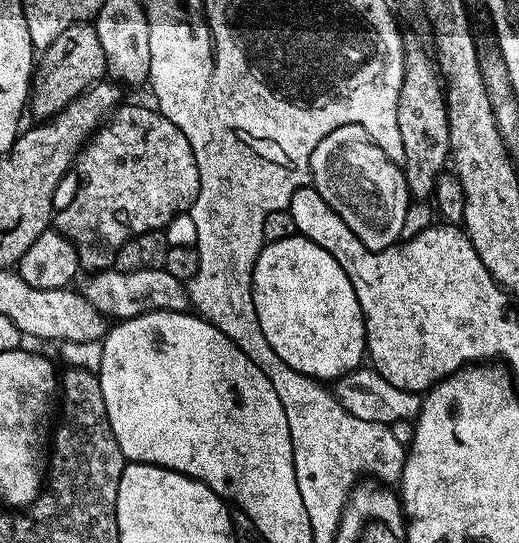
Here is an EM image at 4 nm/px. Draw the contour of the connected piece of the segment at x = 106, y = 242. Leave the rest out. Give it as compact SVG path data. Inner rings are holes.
M151 105L116 107L99 130L83 144L77 156L77 171L78 167L79 188L64 207L62 204L54 212L53 227L75 246L80 268L87 273L108 270L125 241L141 233L163 231L173 217L190 212L193 201L197 201L199 170L193 149L189 141L185 141L185 133Z

